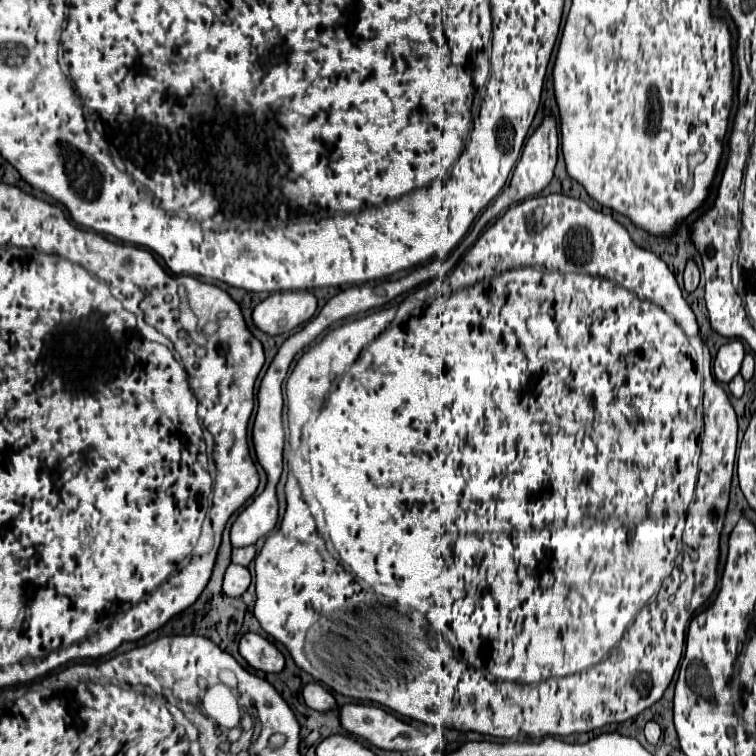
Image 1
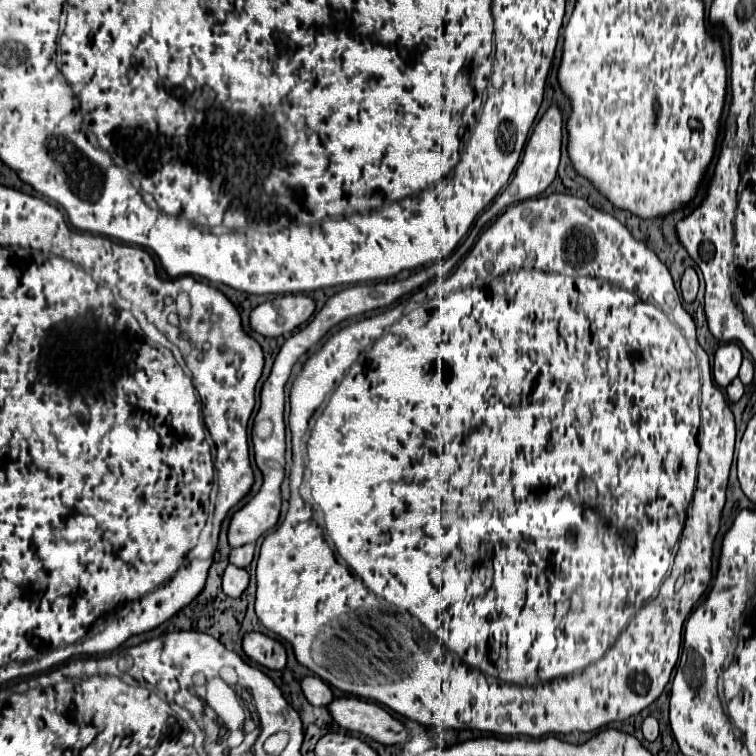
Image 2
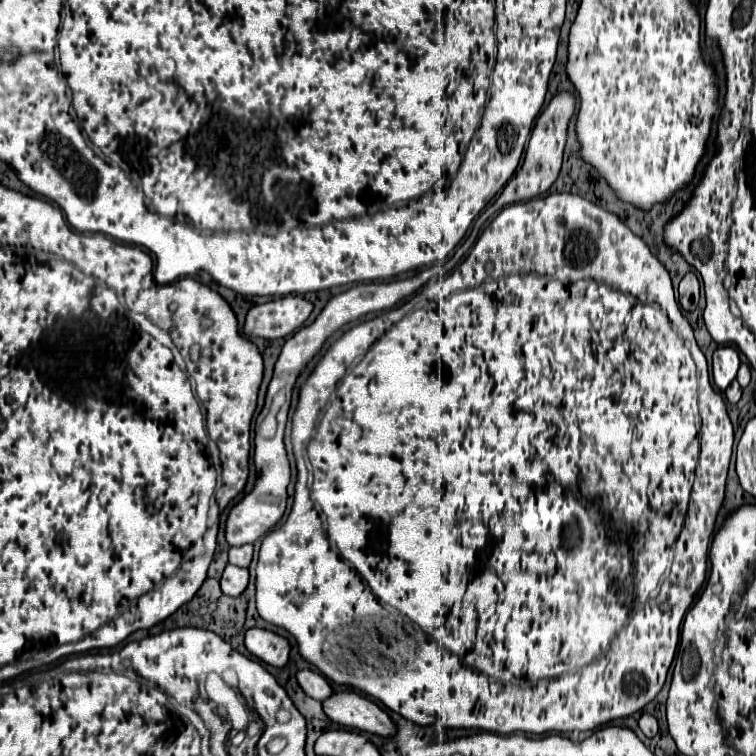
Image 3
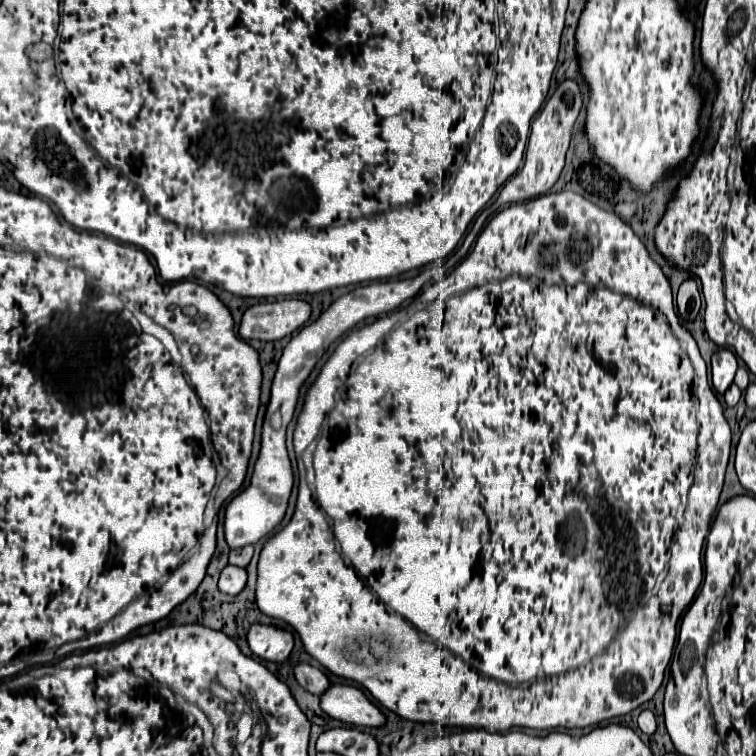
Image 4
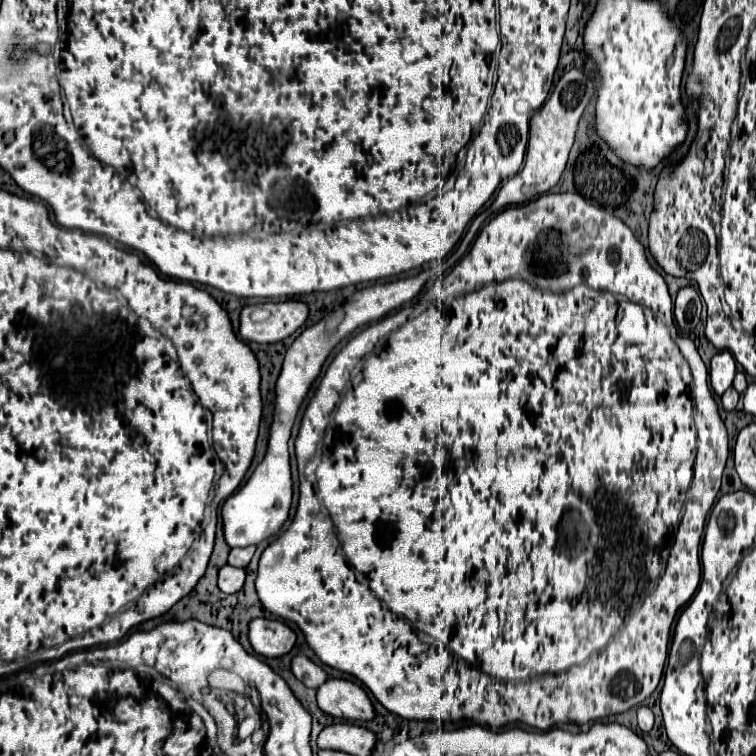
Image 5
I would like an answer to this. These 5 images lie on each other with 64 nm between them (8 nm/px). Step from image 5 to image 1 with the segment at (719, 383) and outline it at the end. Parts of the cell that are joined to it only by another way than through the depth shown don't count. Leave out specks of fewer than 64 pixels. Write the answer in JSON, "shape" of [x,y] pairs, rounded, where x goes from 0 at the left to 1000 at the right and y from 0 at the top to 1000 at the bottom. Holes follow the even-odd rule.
{"shape":[[[968,450],[963,455],[958,455],[950,468],[947,468],[947,479],[944,479],[944,497],[950,505],[966,505],[976,492],[979,492],[979,481],[984,474],[984,455],[979,450]]]}

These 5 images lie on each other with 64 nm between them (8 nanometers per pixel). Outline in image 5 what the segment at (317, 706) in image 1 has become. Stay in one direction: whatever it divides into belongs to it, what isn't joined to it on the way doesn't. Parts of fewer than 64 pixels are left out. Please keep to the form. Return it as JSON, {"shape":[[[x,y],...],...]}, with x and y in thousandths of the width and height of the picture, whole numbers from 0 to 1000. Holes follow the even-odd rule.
{"shape":[[[392,868],[386,873],[386,889],[402,907],[415,910],[415,913],[434,899],[431,889],[423,881],[418,881],[413,873],[407,873],[405,868]]]}

